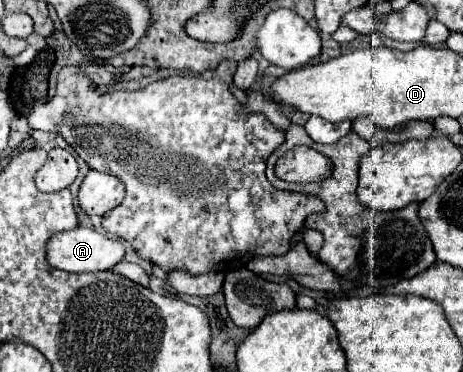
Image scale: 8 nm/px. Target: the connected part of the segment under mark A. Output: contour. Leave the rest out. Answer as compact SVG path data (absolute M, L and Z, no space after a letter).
M79 226L77 230L69 230L63 234L55 234L47 242L47 260L51 266L65 270L65 272L101 272L111 270L125 258L125 246L117 238L107 238L91 228Z

